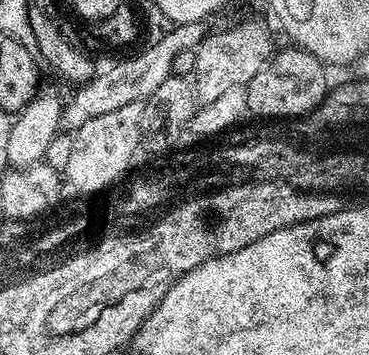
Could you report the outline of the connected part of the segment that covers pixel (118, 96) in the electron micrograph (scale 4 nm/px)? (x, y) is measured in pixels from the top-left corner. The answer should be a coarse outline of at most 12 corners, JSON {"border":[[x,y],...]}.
{"border":[[203,22],[174,25],[139,54],[78,87],[62,107],[74,132],[144,103],[195,50]]}

